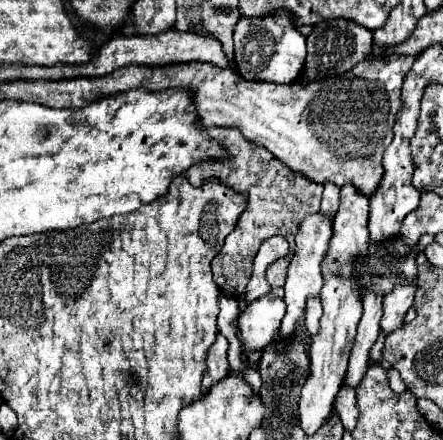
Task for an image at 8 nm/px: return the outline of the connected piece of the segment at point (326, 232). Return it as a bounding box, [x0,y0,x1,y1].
[278,212,332,340]

